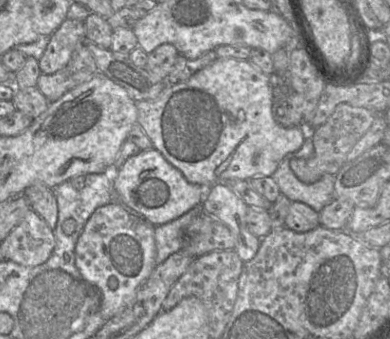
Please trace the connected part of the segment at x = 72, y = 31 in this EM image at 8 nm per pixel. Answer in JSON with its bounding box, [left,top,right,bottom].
[39,18,85,74]

